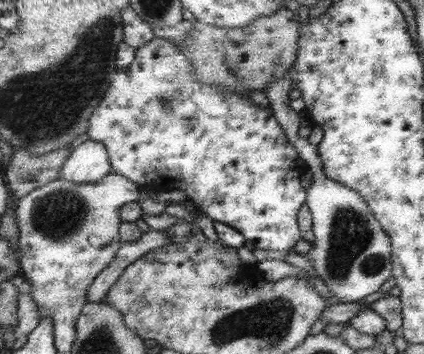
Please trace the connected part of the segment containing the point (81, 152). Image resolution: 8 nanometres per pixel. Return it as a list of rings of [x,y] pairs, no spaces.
[[[90,139],[72,152],[59,180],[79,184],[97,183],[109,175],[111,164],[104,144]]]

